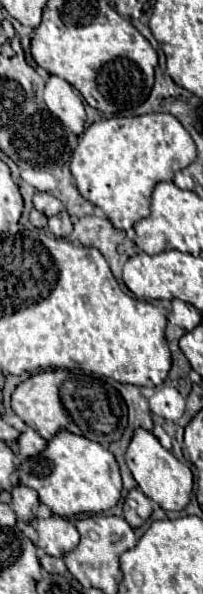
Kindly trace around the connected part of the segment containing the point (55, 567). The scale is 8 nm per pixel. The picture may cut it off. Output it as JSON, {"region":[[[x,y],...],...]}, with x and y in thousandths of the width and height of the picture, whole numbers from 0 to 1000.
{"region":[[[207,934],[207,938],[197,938],[197,951],[207,951],[236,965],[296,965],[296,968],[315,968],[315,965],[335,961],[305,941],[276,941],[276,938],[256,941],[246,934]]]}

